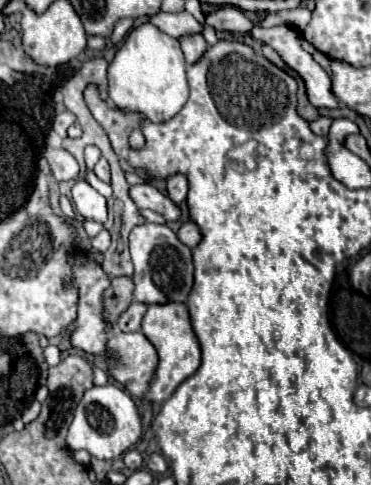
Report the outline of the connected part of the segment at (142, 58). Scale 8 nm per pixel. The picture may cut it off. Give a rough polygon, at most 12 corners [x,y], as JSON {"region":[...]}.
{"region":[[135,27],[109,65],[109,99],[165,123],[187,97],[179,41]]}

